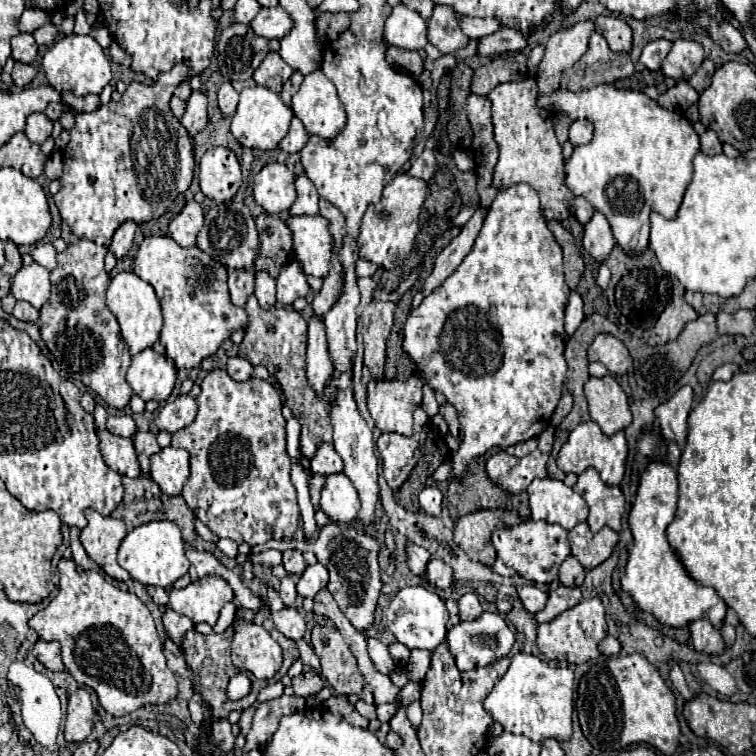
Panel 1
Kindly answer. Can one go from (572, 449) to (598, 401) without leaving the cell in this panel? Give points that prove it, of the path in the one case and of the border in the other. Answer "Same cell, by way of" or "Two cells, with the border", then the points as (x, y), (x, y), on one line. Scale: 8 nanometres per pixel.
Two cells, with the border (590, 419), (596, 422), (603, 431), (603, 434), (607, 436), (613, 436), (613, 434), (621, 430), (625, 431)

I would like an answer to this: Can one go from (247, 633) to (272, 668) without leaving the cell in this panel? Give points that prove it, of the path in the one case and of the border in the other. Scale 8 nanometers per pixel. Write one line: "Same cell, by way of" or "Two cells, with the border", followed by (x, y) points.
Same cell, by way of (249, 652), (258, 662)

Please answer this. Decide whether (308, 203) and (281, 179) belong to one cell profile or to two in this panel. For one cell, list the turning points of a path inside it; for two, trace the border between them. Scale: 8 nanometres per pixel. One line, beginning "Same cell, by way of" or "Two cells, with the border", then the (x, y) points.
Two cells, with the border (288, 212), (291, 209), (291, 206), (293, 206), (293, 204), (295, 203), (295, 200), (297, 199), (297, 191), (295, 186), (296, 175)

